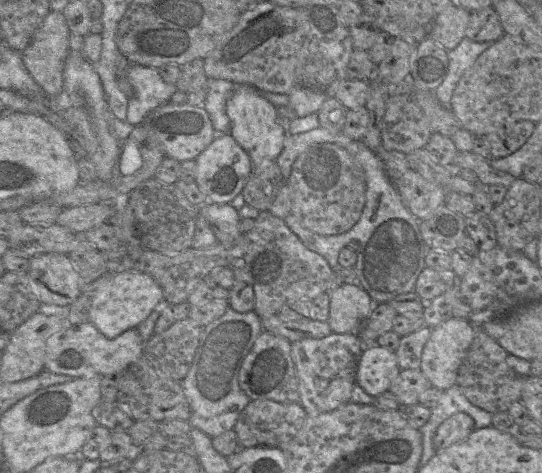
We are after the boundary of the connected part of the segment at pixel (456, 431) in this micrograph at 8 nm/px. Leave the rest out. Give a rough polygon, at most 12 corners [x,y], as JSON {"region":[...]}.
{"region":[[456,413],[444,420],[433,437],[436,451],[466,439],[473,418]]}

